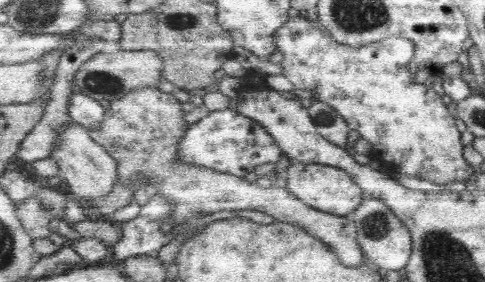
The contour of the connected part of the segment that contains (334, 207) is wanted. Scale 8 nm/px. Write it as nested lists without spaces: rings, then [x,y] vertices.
[[[298,160],[293,161],[288,168],[286,188],[294,196],[298,196],[304,204],[337,216],[346,216],[348,213],[355,211],[360,207],[364,198],[362,189],[346,171],[316,163],[304,164]]]

